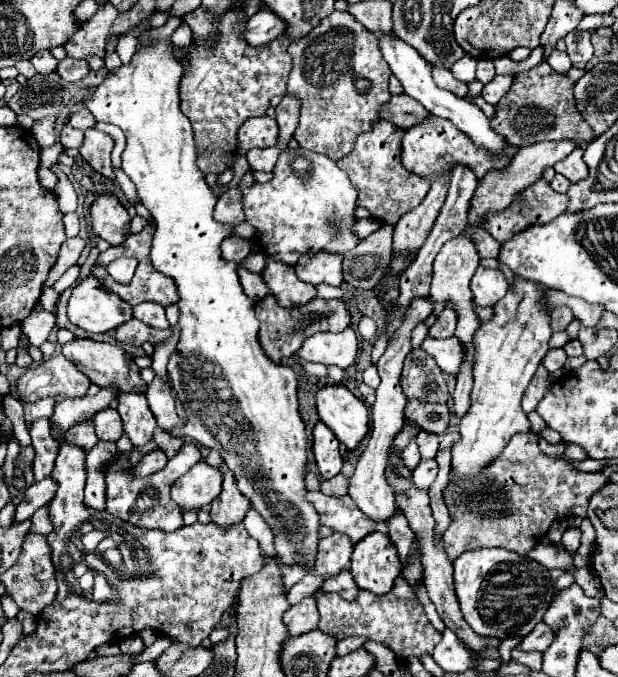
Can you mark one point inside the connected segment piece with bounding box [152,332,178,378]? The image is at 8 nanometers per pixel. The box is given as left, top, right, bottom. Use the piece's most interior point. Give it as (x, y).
(162, 353)

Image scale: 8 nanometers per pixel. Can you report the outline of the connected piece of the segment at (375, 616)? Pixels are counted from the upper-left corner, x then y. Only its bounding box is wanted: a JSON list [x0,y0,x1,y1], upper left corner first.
[318,578,442,658]

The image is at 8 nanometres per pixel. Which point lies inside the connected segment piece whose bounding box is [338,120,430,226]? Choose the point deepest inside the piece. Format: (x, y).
(387, 189)

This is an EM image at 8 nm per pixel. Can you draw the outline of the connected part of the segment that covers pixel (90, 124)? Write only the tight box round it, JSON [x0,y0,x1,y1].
[70,108,96,130]

